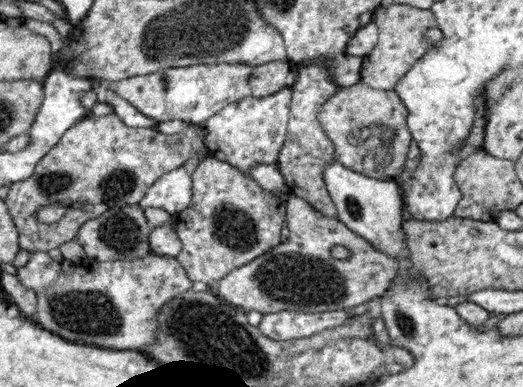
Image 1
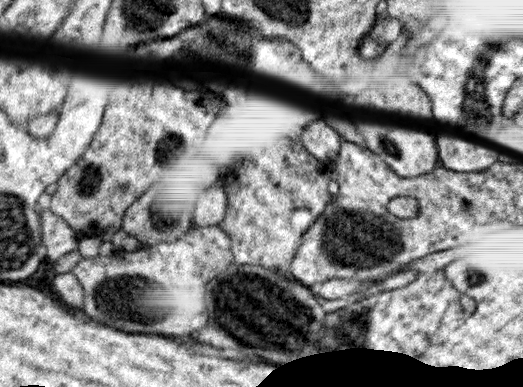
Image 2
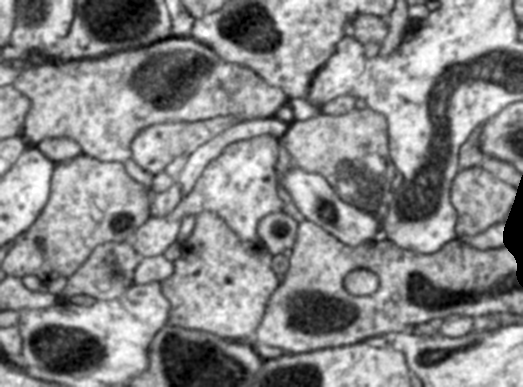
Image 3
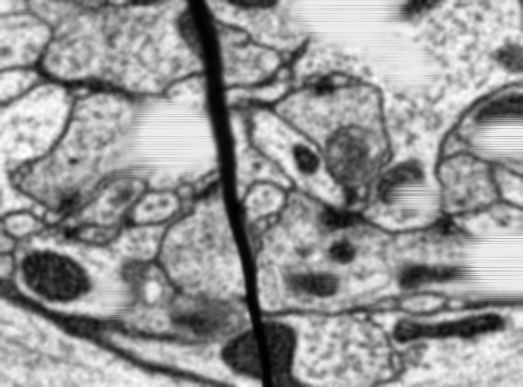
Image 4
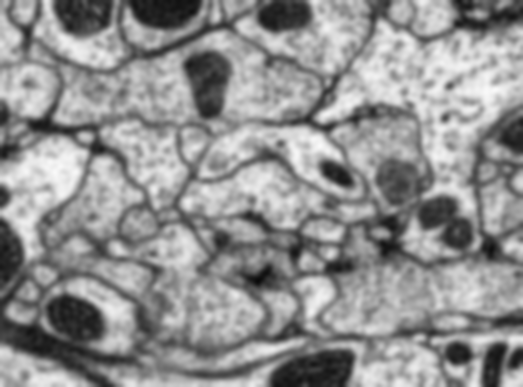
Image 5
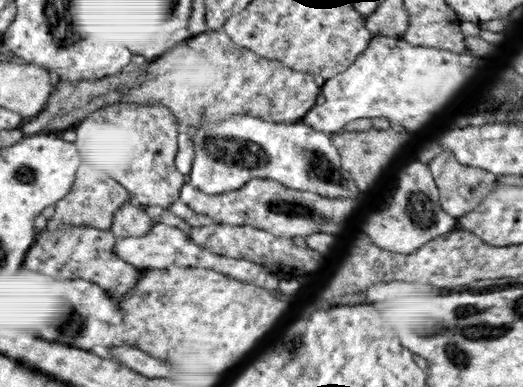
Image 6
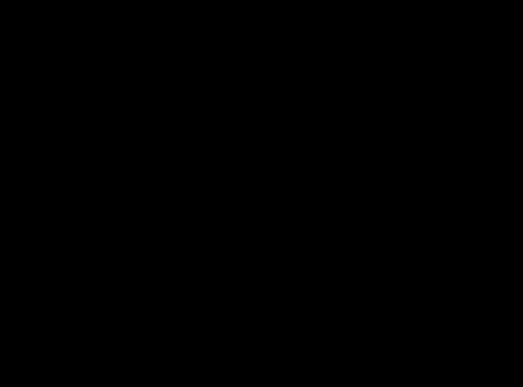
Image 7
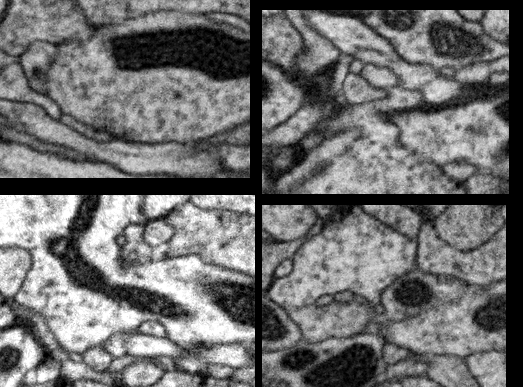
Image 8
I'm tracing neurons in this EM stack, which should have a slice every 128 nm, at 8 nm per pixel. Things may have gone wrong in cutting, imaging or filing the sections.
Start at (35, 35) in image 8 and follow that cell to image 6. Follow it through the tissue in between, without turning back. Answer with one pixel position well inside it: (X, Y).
(73, 252)

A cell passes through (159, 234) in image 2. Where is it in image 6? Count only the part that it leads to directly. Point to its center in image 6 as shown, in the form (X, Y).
(129, 221)

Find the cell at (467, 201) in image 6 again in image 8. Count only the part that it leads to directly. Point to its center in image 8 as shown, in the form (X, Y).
(451, 372)

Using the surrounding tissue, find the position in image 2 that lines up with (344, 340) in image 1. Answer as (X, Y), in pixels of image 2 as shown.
(408, 295)

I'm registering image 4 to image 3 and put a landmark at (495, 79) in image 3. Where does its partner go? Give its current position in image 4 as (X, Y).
(505, 63)

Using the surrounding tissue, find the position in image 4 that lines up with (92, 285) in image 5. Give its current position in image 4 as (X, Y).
(60, 236)

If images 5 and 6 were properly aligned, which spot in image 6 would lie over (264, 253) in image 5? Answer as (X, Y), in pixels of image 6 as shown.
(274, 265)

